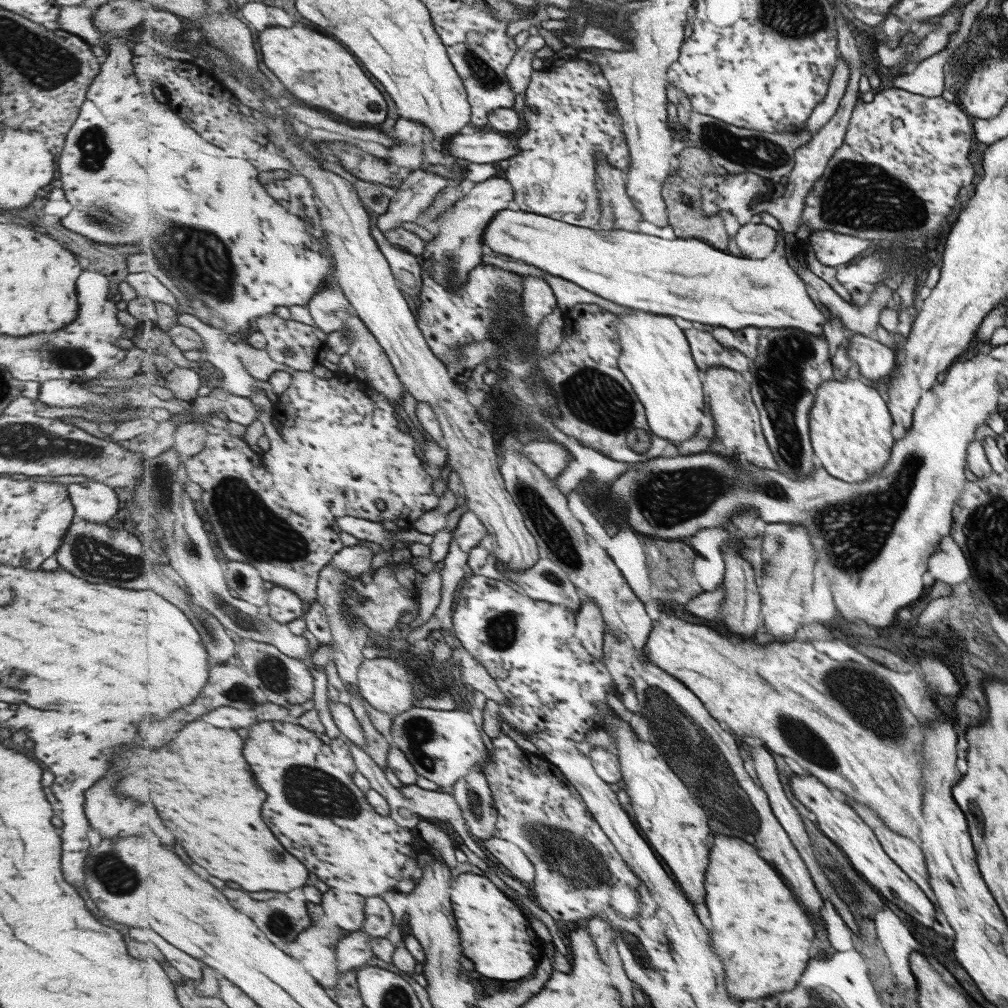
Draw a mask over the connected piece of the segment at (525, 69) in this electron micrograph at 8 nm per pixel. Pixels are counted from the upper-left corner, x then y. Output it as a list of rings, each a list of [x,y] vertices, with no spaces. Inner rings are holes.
[[[540,35],[529,36],[507,67],[506,73],[516,94],[525,93],[531,84],[535,52],[540,48],[545,48],[545,40]]]

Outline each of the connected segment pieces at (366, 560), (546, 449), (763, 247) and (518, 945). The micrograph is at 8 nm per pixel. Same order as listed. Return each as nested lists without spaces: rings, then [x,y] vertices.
[[[368,541],[354,547],[343,547],[338,552],[331,563],[337,565],[343,572],[347,574],[363,574],[372,567],[374,559],[380,557],[378,550],[373,550]]]
[[[557,441],[530,442],[522,445],[522,452],[539,465],[555,481],[571,462],[571,451]]]
[[[745,224],[737,234],[737,244],[751,258],[767,258],[779,244],[777,230],[767,224]]]
[[[461,874],[451,888],[455,916],[463,936],[465,954],[475,962],[483,976],[493,980],[521,980],[531,976],[543,958],[543,940],[531,928],[521,908],[507,898],[495,884],[475,874]]]

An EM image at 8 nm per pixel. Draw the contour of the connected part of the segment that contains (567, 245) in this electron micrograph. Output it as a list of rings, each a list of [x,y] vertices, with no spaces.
[[[503,210],[499,212],[499,216],[495,216],[495,220],[491,222],[491,228],[487,228],[487,246],[493,248],[499,254],[517,258],[517,260],[525,260],[527,264],[533,264],[537,268],[543,268],[545,272],[553,274],[553,276],[561,276],[561,278],[575,282],[575,284],[610,300],[620,304],[624,308],[641,310],[643,312],[653,312],[655,314],[664,314],[665,316],[679,316],[691,322],[701,322],[701,324],[711,324],[711,326],[725,326],[725,328],[747,328],[747,326],[757,326],[757,328],[797,328],[797,330],[808,332],[809,334],[819,336],[821,334],[821,326],[827,322],[827,316],[823,312],[819,312],[807,296],[807,284],[801,280],[801,274],[797,274],[791,266],[769,266],[765,260],[751,260],[751,258],[739,258],[739,256],[731,256],[725,254],[721,250],[715,250],[713,246],[701,242],[701,240],[663,240],[669,238],[665,235],[657,237],[639,232],[631,232],[629,230],[608,230],[608,229],[592,229],[579,228],[574,224],[563,222],[562,220],[553,220],[547,216],[539,216],[533,212],[515,212],[515,210]]]

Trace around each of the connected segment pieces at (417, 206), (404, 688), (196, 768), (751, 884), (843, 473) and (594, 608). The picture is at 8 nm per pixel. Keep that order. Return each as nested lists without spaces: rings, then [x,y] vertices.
[[[417,170],[403,179],[401,184],[390,198],[387,212],[377,220],[383,232],[399,228],[403,222],[415,222],[431,207],[437,194],[451,186],[451,180],[439,174]]]
[[[384,655],[365,660],[358,675],[360,694],[377,710],[393,716],[416,706],[415,674],[407,666]]]
[[[201,720],[191,722],[179,732],[173,744],[161,750],[145,750],[135,746],[123,752],[121,758],[115,758],[113,764],[119,764],[117,774],[121,774],[121,780],[115,788],[123,796],[131,796],[141,804],[155,804],[161,818],[175,832],[177,840],[181,840],[189,856],[213,876],[221,880],[233,880],[249,892],[293,892],[295,888],[307,886],[309,870],[283,848],[279,838],[271,832],[271,824],[263,822],[261,812],[267,794],[257,784],[257,778],[243,754],[245,742],[235,729],[217,728]]]
[[[717,833],[711,849],[710,868],[706,876],[706,906],[713,918],[713,944],[715,952],[723,960],[727,972],[727,990],[739,1000],[761,1001],[775,992],[797,988],[803,972],[807,970],[811,940],[815,938],[813,928],[807,920],[807,910],[801,906],[797,896],[789,890],[779,872],[759,856],[759,851],[749,841]]]
[[[844,377],[843,381],[827,380],[823,388],[819,388],[819,400],[815,401],[815,408],[811,411],[811,448],[815,448],[815,456],[818,464],[823,467],[831,476],[839,480],[862,483],[876,472],[886,466],[890,460],[890,450],[893,444],[891,436],[891,418],[885,402],[877,394],[875,386],[869,388],[861,384],[859,379]]]
[[[593,601],[589,604],[583,604],[581,608],[581,616],[579,616],[579,628],[583,630],[581,638],[583,638],[584,648],[588,649],[595,659],[603,659],[603,638],[605,638],[605,620],[603,620],[602,608]]]

